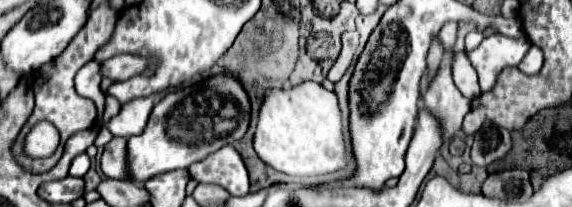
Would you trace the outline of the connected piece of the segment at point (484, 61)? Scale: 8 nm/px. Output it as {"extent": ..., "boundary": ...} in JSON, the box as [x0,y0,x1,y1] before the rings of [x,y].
{"extent":[468,33,531,93],"boundary":[[[500,33],[488,35],[478,49],[468,53],[478,79],[480,89],[486,93],[492,89],[498,73],[508,65],[518,65],[531,43],[526,37],[509,38]]]}

